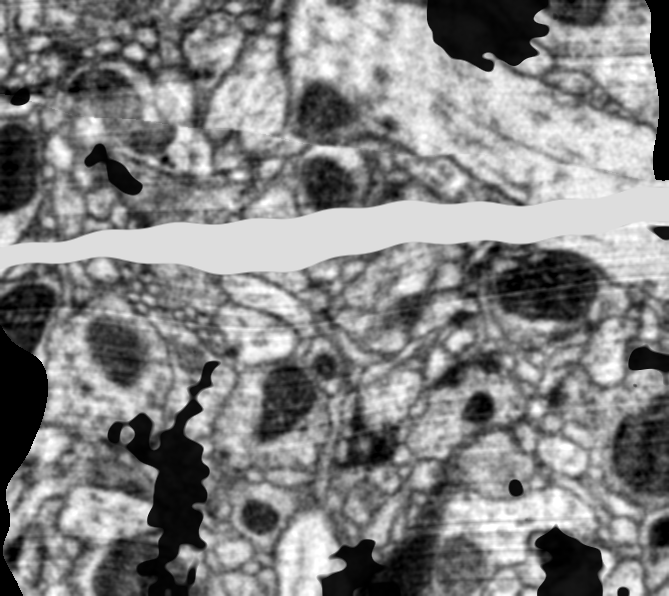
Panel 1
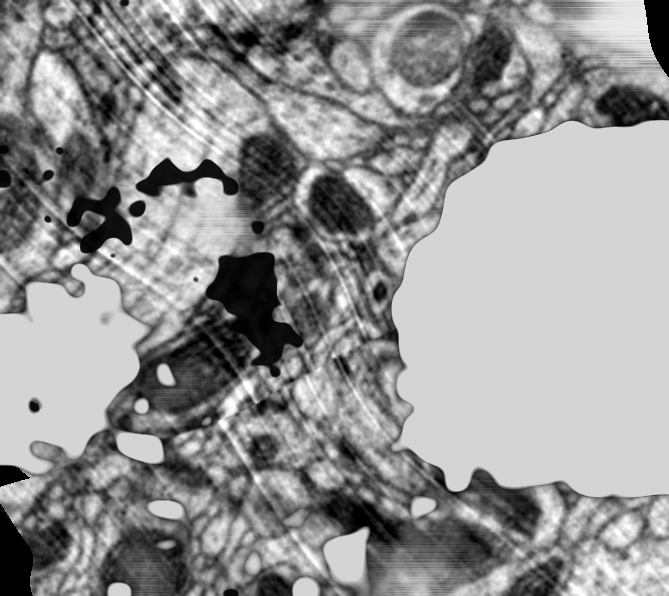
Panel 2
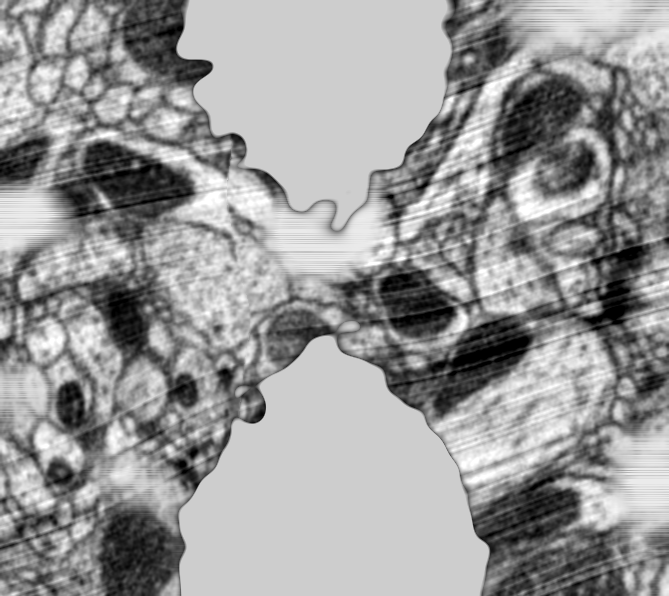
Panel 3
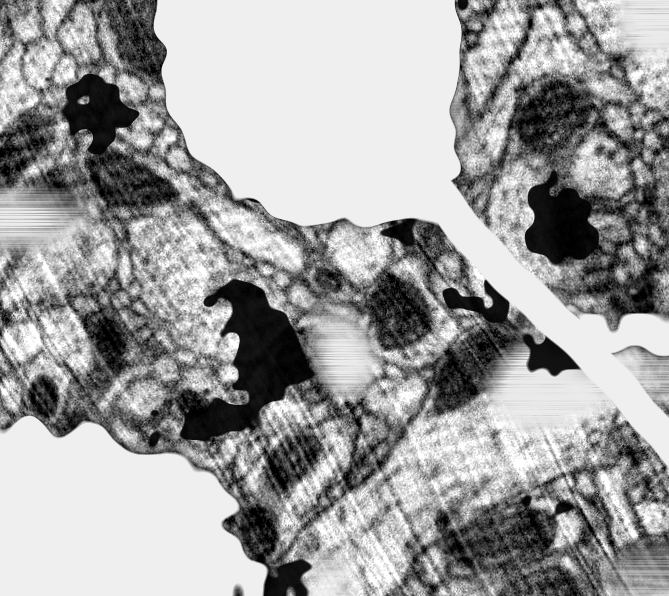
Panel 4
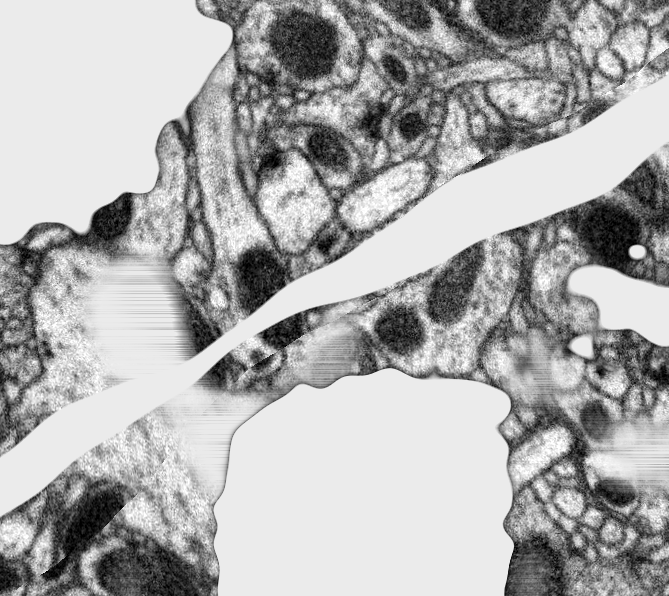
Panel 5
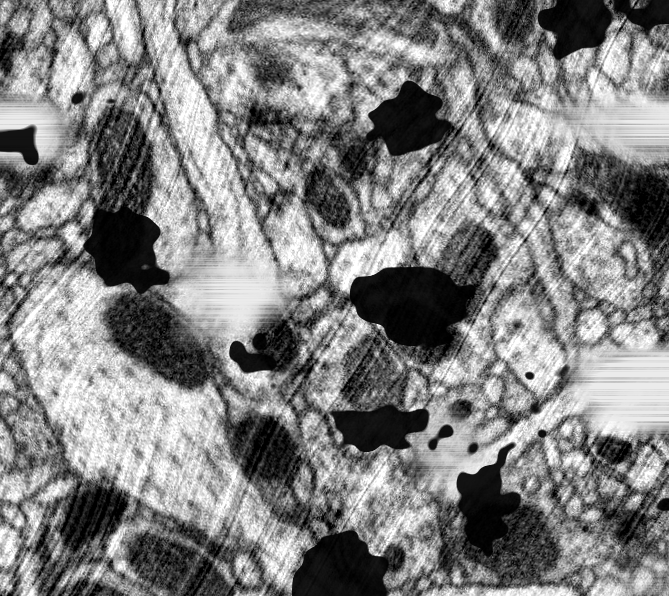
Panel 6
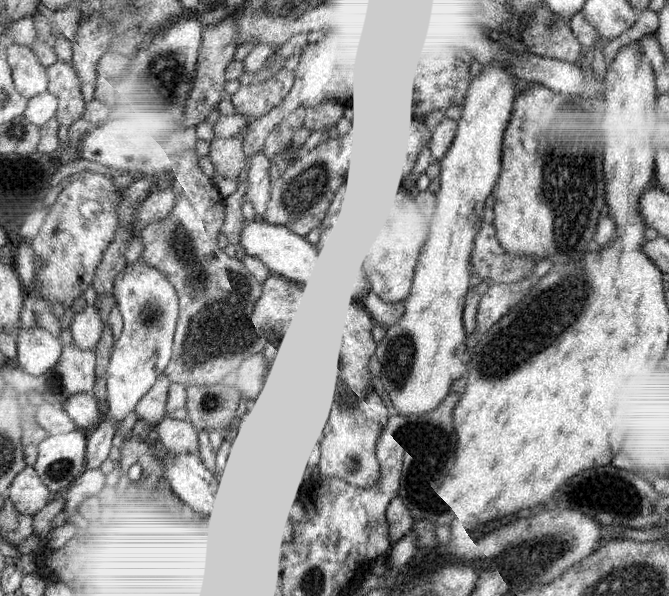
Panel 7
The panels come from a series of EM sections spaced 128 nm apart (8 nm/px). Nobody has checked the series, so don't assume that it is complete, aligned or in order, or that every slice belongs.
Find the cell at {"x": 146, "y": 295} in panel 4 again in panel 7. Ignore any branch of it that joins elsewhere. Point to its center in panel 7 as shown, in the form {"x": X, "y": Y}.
{"x": 227, "y": 319}

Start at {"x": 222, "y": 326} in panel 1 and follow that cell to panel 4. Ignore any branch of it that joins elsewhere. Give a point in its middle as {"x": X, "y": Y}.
{"x": 361, "y": 247}

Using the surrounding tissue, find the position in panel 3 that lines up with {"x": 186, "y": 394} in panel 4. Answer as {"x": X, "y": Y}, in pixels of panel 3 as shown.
{"x": 182, "y": 387}

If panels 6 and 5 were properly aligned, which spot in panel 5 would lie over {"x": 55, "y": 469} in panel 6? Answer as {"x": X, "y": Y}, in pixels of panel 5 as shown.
{"x": 39, "y": 405}

